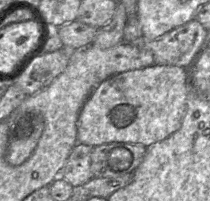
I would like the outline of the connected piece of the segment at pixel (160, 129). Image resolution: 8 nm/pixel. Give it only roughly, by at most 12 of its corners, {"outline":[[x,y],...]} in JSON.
{"outline":[[187,70],[111,76],[84,103],[77,140],[146,148],[176,132]]}

